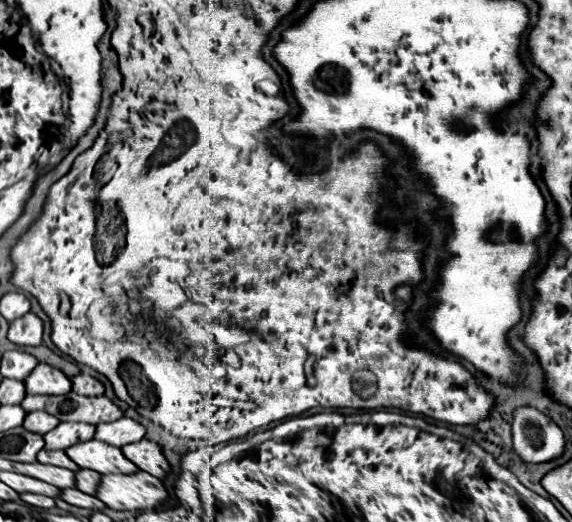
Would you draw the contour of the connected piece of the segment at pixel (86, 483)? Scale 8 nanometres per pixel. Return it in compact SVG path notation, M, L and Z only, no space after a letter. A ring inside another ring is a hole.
M80 469L80 471L76 471L76 489L80 489L82 493L88 493L88 495L94 495L96 487L100 483L100 477L102 477L100 473Z

